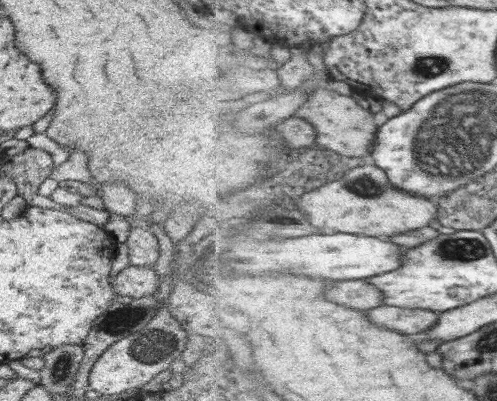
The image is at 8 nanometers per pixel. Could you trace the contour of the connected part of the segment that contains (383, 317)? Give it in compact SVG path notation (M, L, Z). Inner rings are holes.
M383 305L367 311L375 325L419 337L439 322L441 314L431 310Z

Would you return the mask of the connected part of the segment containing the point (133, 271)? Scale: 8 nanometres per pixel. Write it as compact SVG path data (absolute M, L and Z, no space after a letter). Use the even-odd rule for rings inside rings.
M127 266L113 276L112 289L118 295L130 296L133 299L153 294L158 288L158 275L147 266Z

